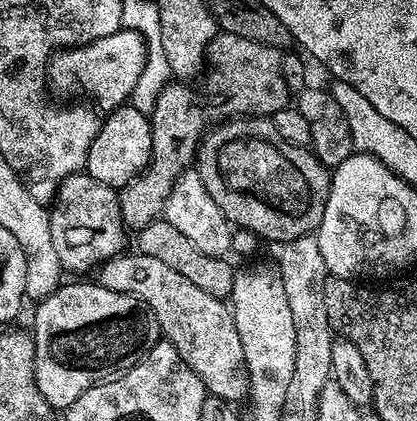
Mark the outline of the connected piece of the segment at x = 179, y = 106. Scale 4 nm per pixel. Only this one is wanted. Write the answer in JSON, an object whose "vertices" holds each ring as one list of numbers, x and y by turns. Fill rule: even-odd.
{"vertices":[[218,32,206,49,204,59,207,98,198,99,190,94,178,99,182,94,181,88,176,86,178,84,164,87,148,116,152,132,150,163,127,186,118,190,120,216,127,231,143,230,161,215,164,196,169,194,183,170,195,161,198,144,211,124,239,116,273,116,286,107,292,91,284,84,280,72,282,55,283,51,268,44,256,44,256,40,244,40,244,36]]}

